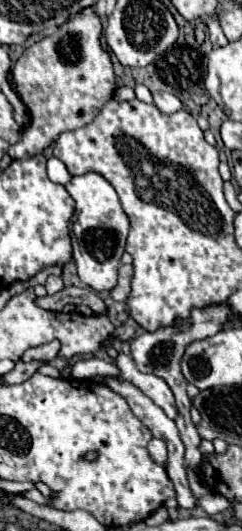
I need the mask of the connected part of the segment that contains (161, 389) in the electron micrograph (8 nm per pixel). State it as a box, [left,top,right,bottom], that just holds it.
[115,354,179,420]

